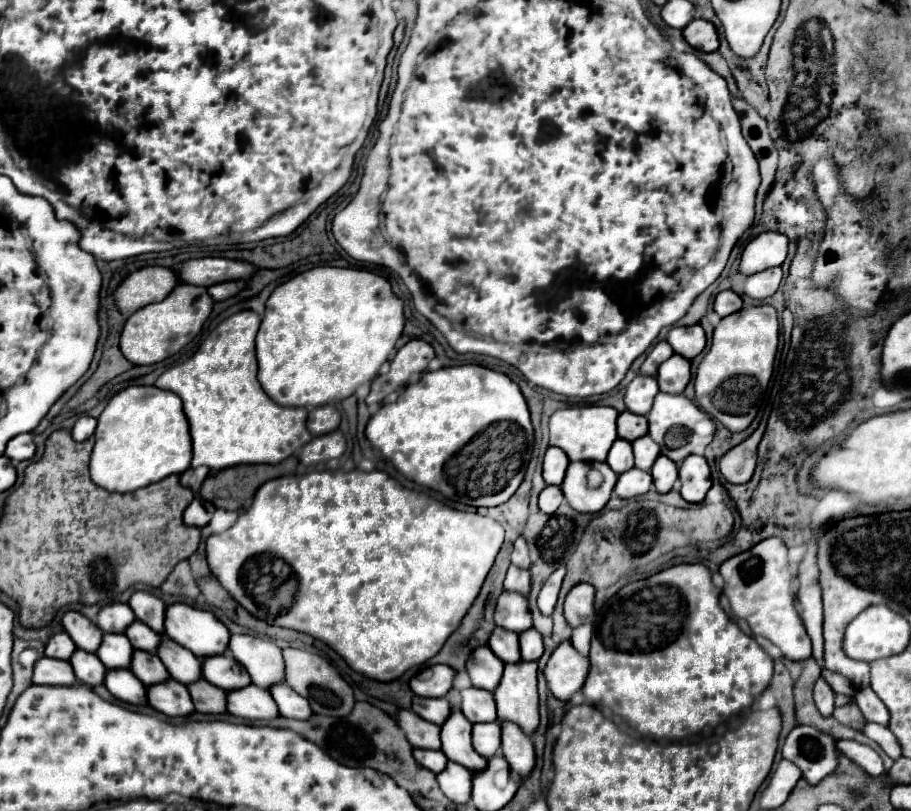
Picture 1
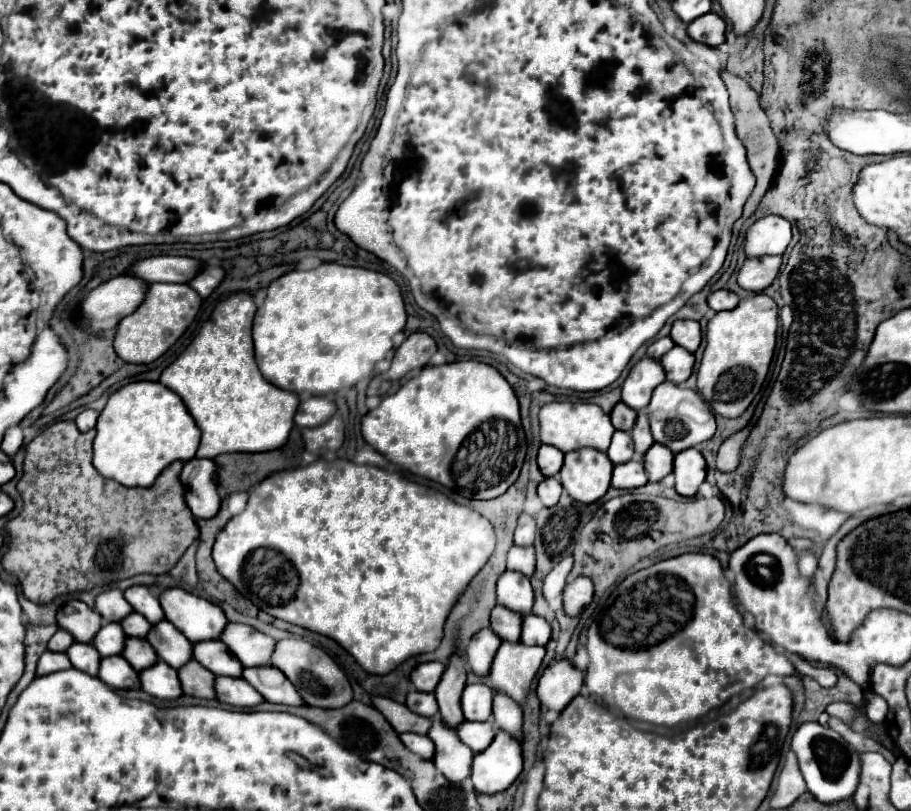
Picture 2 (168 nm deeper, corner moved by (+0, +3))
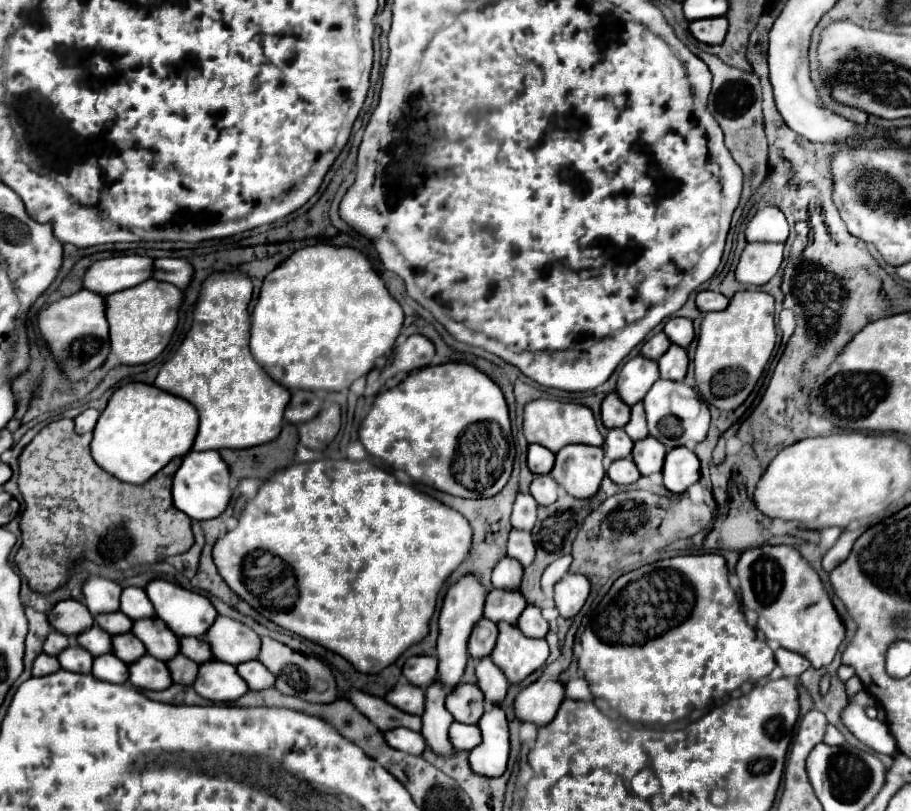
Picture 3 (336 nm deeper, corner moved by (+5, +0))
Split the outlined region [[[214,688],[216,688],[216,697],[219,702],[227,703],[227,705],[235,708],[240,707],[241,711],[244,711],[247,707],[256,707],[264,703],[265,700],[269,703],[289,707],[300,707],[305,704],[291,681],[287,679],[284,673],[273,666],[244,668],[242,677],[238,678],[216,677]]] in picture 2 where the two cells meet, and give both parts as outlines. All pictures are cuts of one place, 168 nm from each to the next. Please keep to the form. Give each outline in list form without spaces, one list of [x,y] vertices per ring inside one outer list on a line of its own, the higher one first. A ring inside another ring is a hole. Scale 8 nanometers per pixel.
[[[276,667],[244,668],[242,678],[269,703],[289,707],[300,707],[305,704],[291,681]]]
[[[216,677],[214,688],[219,702],[235,708],[240,707],[241,711],[247,707],[256,707],[265,701],[242,677]]]

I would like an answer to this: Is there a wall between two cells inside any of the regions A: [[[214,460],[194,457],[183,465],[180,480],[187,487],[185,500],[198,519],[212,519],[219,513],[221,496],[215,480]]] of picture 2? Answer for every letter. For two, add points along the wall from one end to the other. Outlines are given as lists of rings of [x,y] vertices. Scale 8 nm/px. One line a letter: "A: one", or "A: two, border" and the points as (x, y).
A: one

